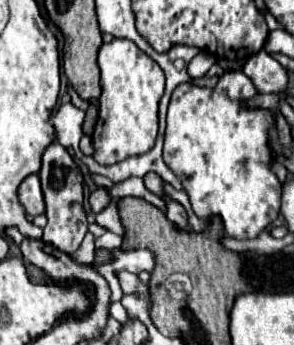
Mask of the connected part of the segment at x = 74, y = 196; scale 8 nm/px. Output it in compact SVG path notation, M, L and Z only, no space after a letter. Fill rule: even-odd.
M52 142L42 156L42 170L38 172L38 176L42 182L42 192L46 200L46 218L48 218L42 240L72 256L88 232L88 222L82 206L82 200L84 200L82 172L78 164L72 160L72 156L68 154L68 150L62 144Z

